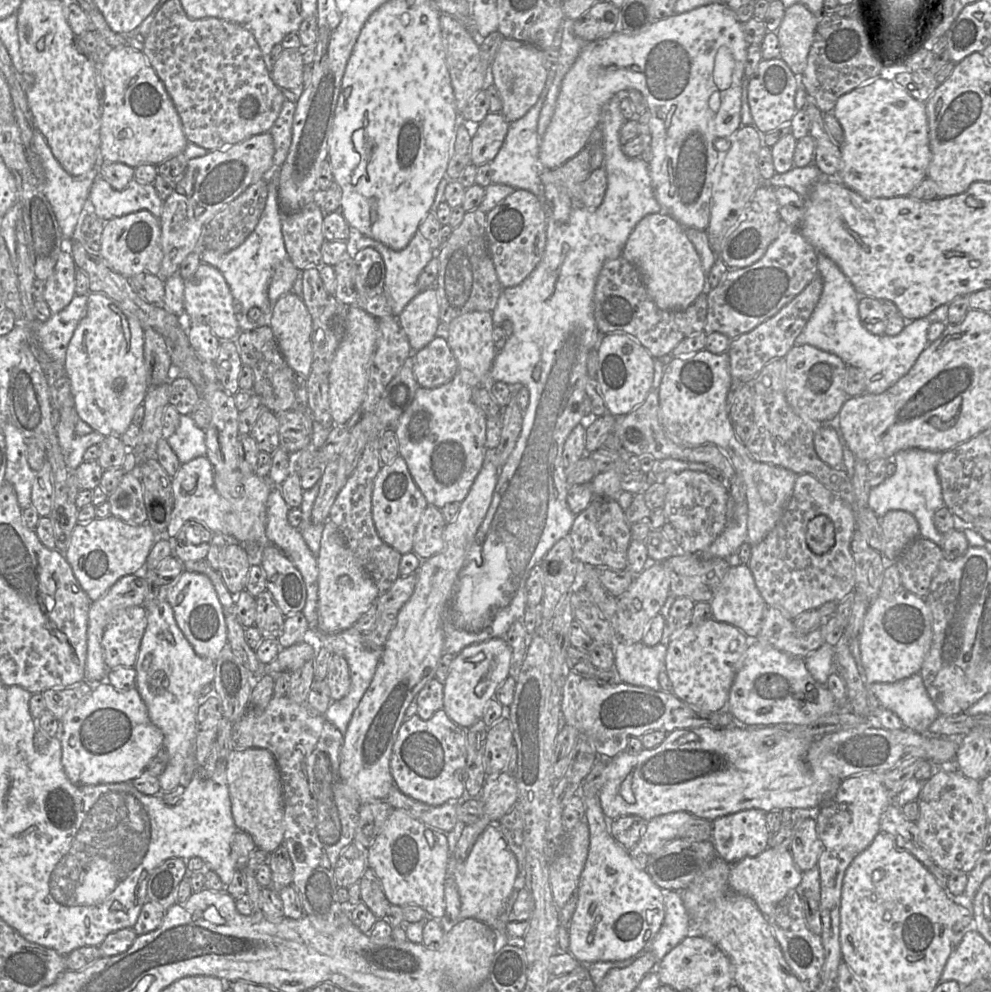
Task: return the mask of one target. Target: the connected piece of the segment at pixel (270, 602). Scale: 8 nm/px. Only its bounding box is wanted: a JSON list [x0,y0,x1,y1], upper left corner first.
[255,590,285,638]

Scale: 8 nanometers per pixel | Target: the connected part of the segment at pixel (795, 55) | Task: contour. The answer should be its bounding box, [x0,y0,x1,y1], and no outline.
[776,3,819,77]

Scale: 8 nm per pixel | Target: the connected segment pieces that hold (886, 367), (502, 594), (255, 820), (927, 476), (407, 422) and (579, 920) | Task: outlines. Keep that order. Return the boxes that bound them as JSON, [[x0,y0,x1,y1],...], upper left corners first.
[[795,253,931,394],[443,124,662,655],[225,748,284,854],[868,448,945,547],[395,369,487,509],[569,796,664,964]]

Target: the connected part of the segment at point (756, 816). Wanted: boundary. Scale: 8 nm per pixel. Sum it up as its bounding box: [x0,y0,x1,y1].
[710,809,771,863]

